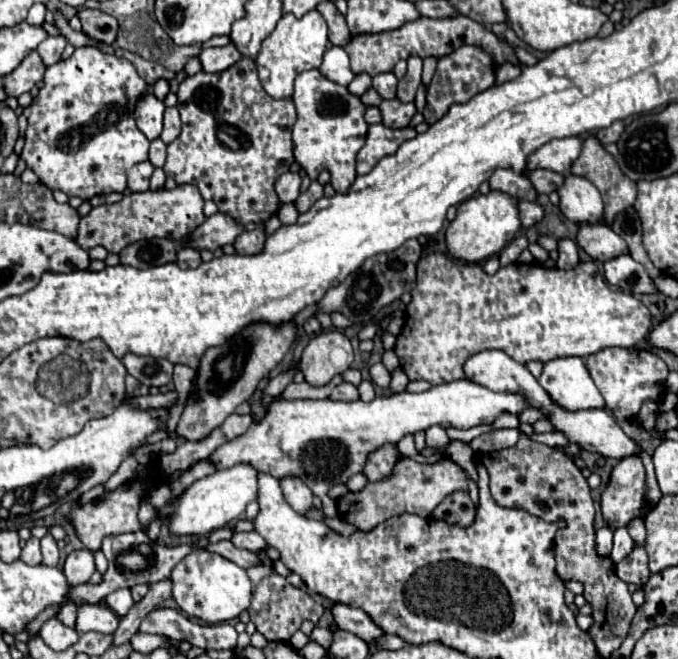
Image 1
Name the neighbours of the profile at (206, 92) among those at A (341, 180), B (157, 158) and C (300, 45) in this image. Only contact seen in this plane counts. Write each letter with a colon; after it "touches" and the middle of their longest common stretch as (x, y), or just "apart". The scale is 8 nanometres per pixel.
A: touches (292, 128)
B: touches (166, 155)
C: touches (262, 85)

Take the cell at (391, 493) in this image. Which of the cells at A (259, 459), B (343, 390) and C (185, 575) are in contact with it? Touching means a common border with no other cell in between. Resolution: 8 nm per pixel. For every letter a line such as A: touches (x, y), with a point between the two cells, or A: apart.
A: touches (336, 507)
B: apart
C: apart

